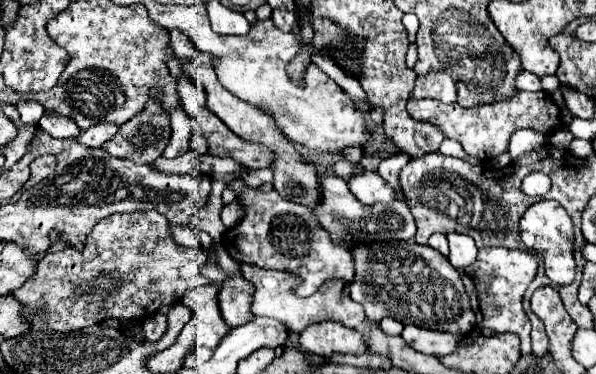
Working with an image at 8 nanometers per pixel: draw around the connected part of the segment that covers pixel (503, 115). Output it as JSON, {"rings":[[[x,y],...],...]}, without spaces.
{"rings":[[[515,92],[507,100],[473,106],[473,108],[463,108],[459,104],[443,104],[441,100],[435,98],[409,100],[407,112],[411,114],[413,120],[421,120],[437,126],[445,134],[445,138],[453,138],[461,142],[463,150],[481,162],[491,162],[493,158],[501,156],[507,150],[507,140],[511,138],[511,132],[519,128],[537,130],[541,134],[553,134],[565,126],[561,120],[559,106],[547,92]]]}

